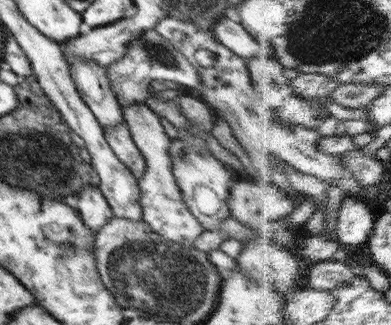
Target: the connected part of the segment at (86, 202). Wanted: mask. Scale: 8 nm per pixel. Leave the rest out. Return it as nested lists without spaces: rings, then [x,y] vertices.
[[[85,185],[77,195],[77,210],[83,222],[95,232],[113,218],[112,208],[98,186]]]

